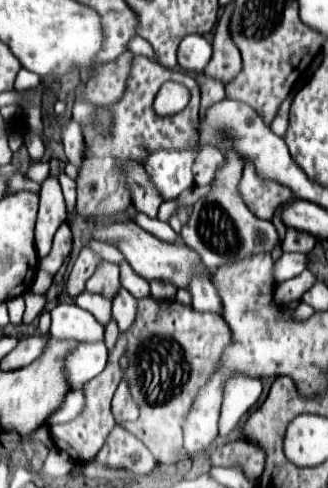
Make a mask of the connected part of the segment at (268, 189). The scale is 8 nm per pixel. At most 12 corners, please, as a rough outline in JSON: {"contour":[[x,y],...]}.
{"contour":[[245,161],[238,190],[254,216],[274,216],[290,188],[261,179]]}

